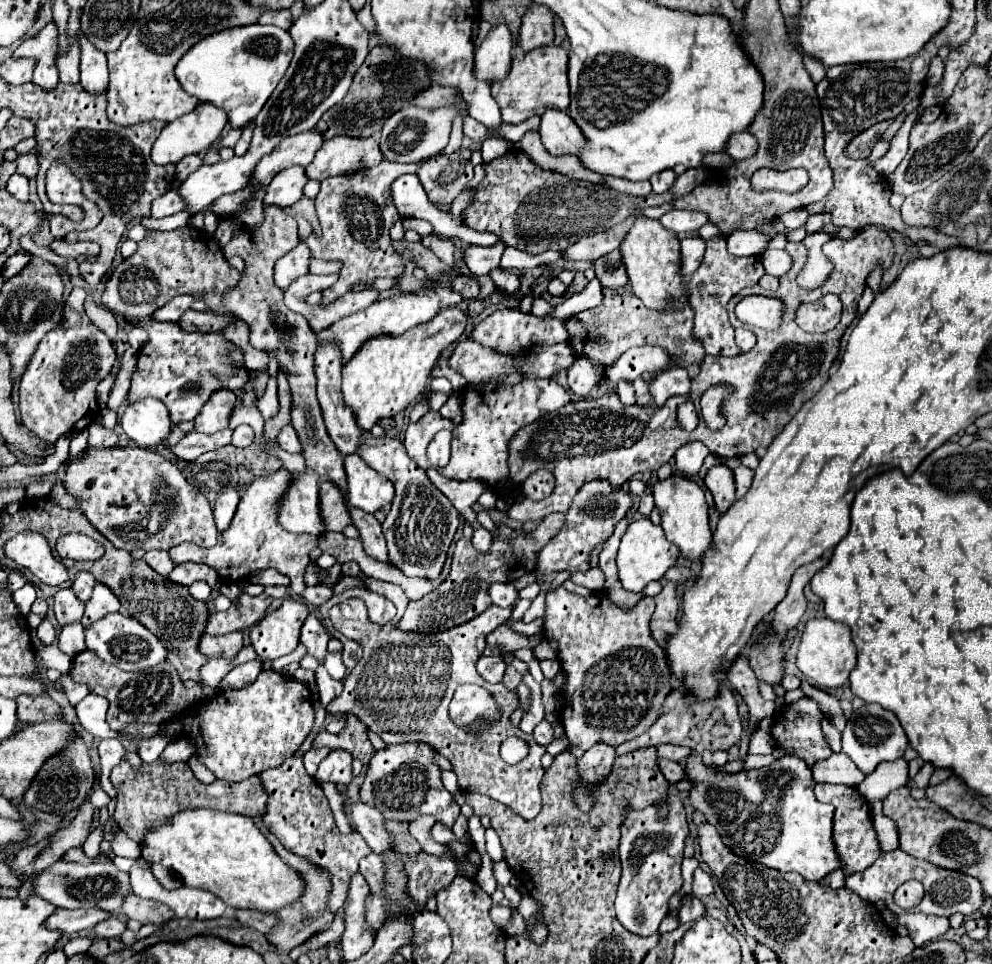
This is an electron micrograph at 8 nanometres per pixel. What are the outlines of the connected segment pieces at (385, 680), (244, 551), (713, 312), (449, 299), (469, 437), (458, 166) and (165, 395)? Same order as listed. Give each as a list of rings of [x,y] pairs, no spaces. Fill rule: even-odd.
[[[366,576],[366,588],[386,596],[398,608],[398,614],[388,624],[380,626],[368,620],[368,608],[360,598],[348,598],[336,604],[330,610],[330,620],[336,630],[344,636],[362,642],[364,656],[344,678],[344,692],[330,702],[328,714],[356,714],[372,732],[376,732],[386,744],[398,742],[426,742],[434,746],[442,756],[446,756],[454,772],[458,776],[458,784],[464,792],[478,792],[490,796],[504,806],[512,808],[518,816],[530,820],[540,812],[540,780],[544,776],[544,768],[540,764],[542,754],[546,754],[546,746],[534,742],[532,734],[524,734],[520,728],[510,724],[510,714],[518,706],[518,692],[508,690],[502,682],[488,684],[476,670],[476,662],[486,648],[486,636],[510,620],[514,606],[500,608],[490,606],[478,618],[460,624],[452,630],[440,634],[414,634],[396,630],[396,622],[402,618],[406,610],[406,594],[400,586],[392,582],[382,582]],[[460,684],[478,684],[488,686],[496,698],[496,704],[502,712],[500,720],[494,724],[478,722],[474,726],[456,726],[448,714],[448,704]],[[508,736],[518,736],[530,744],[530,754],[520,764],[506,764],[500,758],[500,744]]]
[[[280,468],[272,474],[256,478],[246,488],[246,492],[242,494],[236,516],[234,516],[230,528],[218,536],[216,546],[202,548],[202,546],[196,546],[192,542],[184,542],[184,544],[174,546],[170,550],[170,558],[176,564],[184,564],[184,562],[208,564],[208,566],[218,570],[218,574],[224,582],[244,580],[250,572],[254,572],[258,568],[276,568],[278,572],[282,572],[290,578],[292,594],[300,596],[306,590],[304,574],[306,574],[306,568],[310,564],[308,554],[314,548],[318,548],[318,536],[314,536],[314,534],[292,534],[278,524],[280,500],[286,496],[292,480],[294,480],[294,474],[288,472],[286,468]]]
[[[716,236],[706,242],[706,256],[700,268],[692,276],[682,278],[682,288],[686,290],[690,304],[696,310],[694,320],[694,338],[702,344],[706,354],[712,356],[734,356],[740,352],[740,348],[734,342],[734,326],[728,320],[726,304],[728,300],[738,294],[744,286],[756,286],[758,280],[764,276],[764,268],[758,256],[738,258],[728,254],[726,250],[726,238]]]
[[[442,272],[438,278],[428,280],[428,282],[426,282],[422,288],[418,288],[418,290],[398,292],[398,294],[394,294],[394,296],[390,296],[390,298],[378,300],[378,302],[374,302],[372,306],[360,310],[358,314],[346,316],[346,318],[334,322],[330,328],[322,330],[322,332],[318,334],[318,342],[338,340],[338,342],[340,342],[340,348],[342,348],[344,362],[348,362],[350,356],[358,350],[358,344],[366,342],[366,338],[372,338],[372,336],[378,336],[378,334],[402,334],[402,332],[406,332],[406,330],[412,328],[412,326],[418,326],[418,324],[424,324],[424,322],[432,320],[442,308],[460,304],[460,302],[462,302],[462,296],[452,288],[450,282],[452,282],[452,276],[450,276],[448,272]]]
[[[488,380],[480,386],[466,386],[462,390],[462,422],[454,424],[446,420],[439,412],[428,411],[418,424],[410,424],[404,434],[404,446],[408,456],[420,466],[428,468],[426,460],[426,446],[432,436],[446,428],[452,432],[452,456],[444,468],[438,468],[440,474],[452,480],[480,480],[488,488],[496,490],[500,498],[518,498],[518,486],[510,480],[510,440],[518,434],[520,428],[536,422],[544,414],[552,410],[560,410],[570,402],[570,394],[558,386],[554,380],[522,380],[514,386],[504,384],[500,380]],[[478,400],[478,402],[476,402]]]
[[[462,148],[448,156],[434,156],[426,160],[418,178],[434,206],[442,204],[442,212],[450,212],[454,198],[468,186],[474,176],[474,166],[470,162],[470,150]]]
[[[130,318],[138,326],[146,328],[150,338],[138,354],[138,364],[132,374],[132,384],[128,392],[128,402],[140,402],[148,396],[162,400],[170,410],[174,424],[194,420],[210,394],[219,389],[240,390],[250,380],[250,370],[242,364],[236,366],[230,360],[230,346],[224,332],[202,332],[184,330],[178,322],[156,322],[150,318]]]

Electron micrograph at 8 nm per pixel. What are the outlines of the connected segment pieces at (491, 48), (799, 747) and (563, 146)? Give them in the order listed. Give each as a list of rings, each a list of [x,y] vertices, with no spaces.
[[[506,24],[492,26],[482,44],[476,50],[474,58],[474,78],[486,84],[506,78],[512,66],[512,32]]]
[[[800,698],[794,704],[786,704],[784,708],[780,708],[780,712],[774,714],[774,722],[772,722],[772,740],[776,744],[776,748],[788,750],[794,756],[802,758],[810,768],[818,762],[818,760],[826,760],[830,758],[834,752],[828,746],[822,730],[820,730],[820,722],[822,722],[822,710],[818,708],[818,704],[810,698]]]
[[[546,110],[546,114],[542,114],[540,138],[544,148],[552,156],[562,156],[562,154],[578,156],[586,146],[586,136],[578,128],[578,124],[572,122],[568,112],[558,112],[558,110]]]

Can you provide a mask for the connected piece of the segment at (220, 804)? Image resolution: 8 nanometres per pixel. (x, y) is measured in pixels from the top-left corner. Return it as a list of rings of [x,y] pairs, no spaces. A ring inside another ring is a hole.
[[[122,760],[118,766],[112,768],[110,780],[116,788],[116,812],[114,820],[116,824],[126,832],[128,838],[134,842],[144,842],[146,832],[152,832],[162,826],[162,822],[168,822],[174,814],[182,810],[194,810],[194,808],[210,808],[220,812],[234,812],[242,816],[262,816],[266,814],[266,800],[268,794],[264,786],[256,786],[256,782],[262,782],[258,776],[250,776],[242,782],[222,782],[216,780],[214,784],[202,784],[192,774],[190,766],[186,762],[178,764],[162,764],[160,760],[152,764],[142,764],[140,770],[134,770],[128,760]]]

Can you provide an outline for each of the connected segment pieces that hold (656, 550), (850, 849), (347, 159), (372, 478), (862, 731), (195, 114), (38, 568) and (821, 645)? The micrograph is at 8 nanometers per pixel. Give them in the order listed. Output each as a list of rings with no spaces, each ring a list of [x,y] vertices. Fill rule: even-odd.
[[[640,518],[630,522],[626,534],[622,536],[620,548],[618,548],[618,574],[624,590],[630,592],[640,592],[648,582],[652,580],[662,580],[668,568],[672,568],[678,560],[678,548],[666,540],[664,530],[660,524],[654,524],[650,518]],[[674,548],[674,550],[670,550]]]
[[[820,782],[814,788],[816,798],[820,802],[830,802],[834,804],[834,830],[832,830],[832,840],[836,846],[836,852],[842,862],[842,872],[846,876],[854,872],[866,870],[878,856],[880,856],[880,842],[872,824],[872,814],[870,814],[870,804],[858,794],[856,788],[846,786],[846,784],[828,784]]]
[[[334,136],[322,144],[314,160],[306,166],[306,176],[324,180],[338,174],[348,174],[360,168],[372,168],[383,159],[380,146],[374,138]]]
[[[358,454],[344,456],[348,474],[348,502],[368,514],[374,514],[394,498],[394,484],[366,466]]]
[[[864,704],[860,710],[856,710],[844,732],[842,732],[842,752],[852,758],[852,762],[864,772],[870,774],[880,762],[884,760],[896,760],[904,756],[904,750],[908,748],[908,736],[902,730],[902,724],[898,722],[896,714],[890,710],[884,710],[878,704]]]
[[[202,102],[190,114],[186,114],[186,116],[182,116],[182,118],[178,118],[178,120],[174,120],[174,122],[170,122],[170,124],[164,126],[162,134],[154,142],[152,160],[156,164],[172,164],[172,162],[180,162],[188,154],[200,154],[212,142],[216,142],[220,138],[220,132],[224,130],[226,124],[228,124],[228,118],[226,118],[224,110],[220,110],[214,104]]]
[[[24,530],[16,534],[6,542],[4,554],[46,584],[62,584],[68,578],[64,564],[52,556],[52,548],[40,532]]]
[[[814,618],[806,622],[804,634],[798,646],[798,670],[812,678],[820,688],[840,688],[848,682],[850,672],[856,668],[856,650],[846,624],[834,622],[830,618]]]

